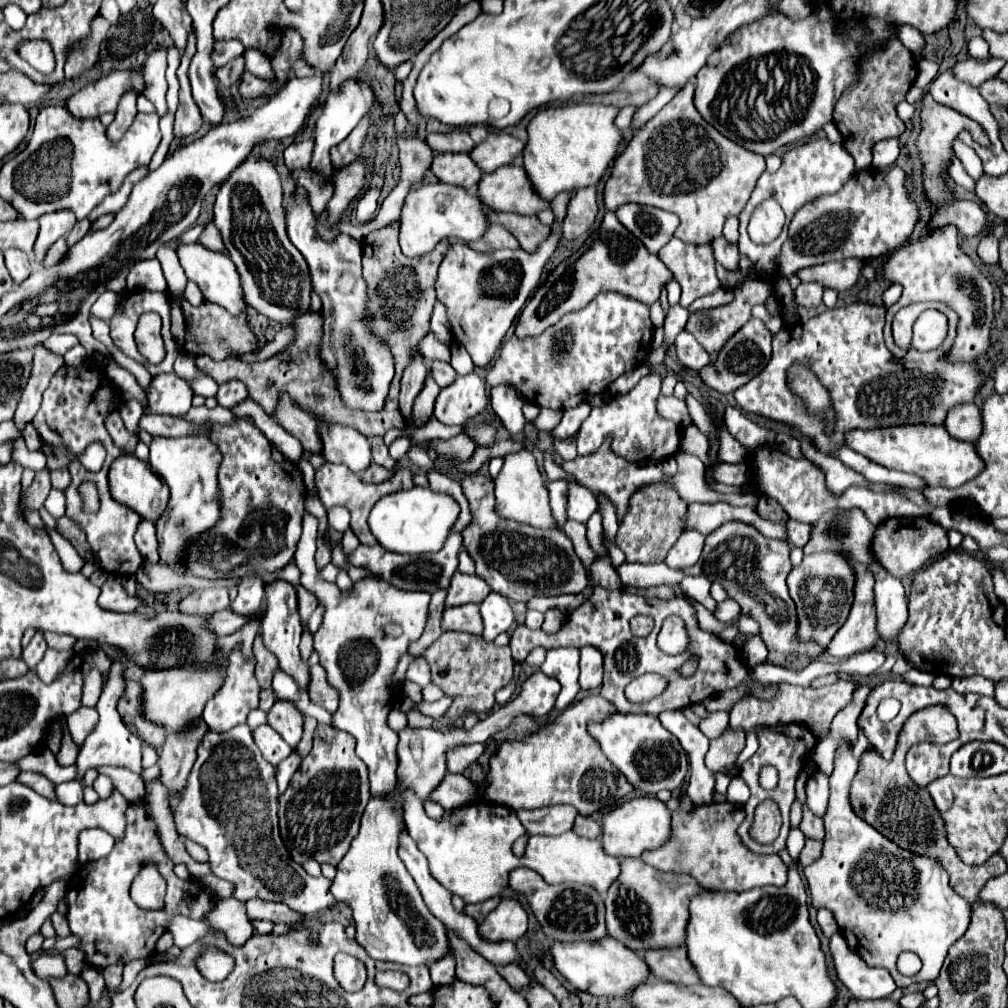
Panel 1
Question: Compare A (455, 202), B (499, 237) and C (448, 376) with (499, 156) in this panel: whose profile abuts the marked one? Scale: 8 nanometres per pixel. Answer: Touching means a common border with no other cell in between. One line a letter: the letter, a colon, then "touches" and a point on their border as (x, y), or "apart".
A: apart
B: apart
C: apart

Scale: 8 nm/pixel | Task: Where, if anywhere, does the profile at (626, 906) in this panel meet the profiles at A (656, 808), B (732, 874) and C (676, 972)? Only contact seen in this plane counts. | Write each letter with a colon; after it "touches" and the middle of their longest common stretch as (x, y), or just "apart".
A: touches (631, 857)
B: touches (673, 872)
C: touches (662, 948)

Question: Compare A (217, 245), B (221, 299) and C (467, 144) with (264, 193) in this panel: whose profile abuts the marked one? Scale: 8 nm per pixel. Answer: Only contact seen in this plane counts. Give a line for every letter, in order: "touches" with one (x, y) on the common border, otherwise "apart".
A: touches (220, 235)
B: touches (240, 278)
C: apart

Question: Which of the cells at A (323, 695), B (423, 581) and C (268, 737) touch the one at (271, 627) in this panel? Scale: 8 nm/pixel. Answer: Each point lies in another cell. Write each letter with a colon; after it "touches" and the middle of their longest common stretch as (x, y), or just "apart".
A: touches (308, 678)
B: apart
C: apart

